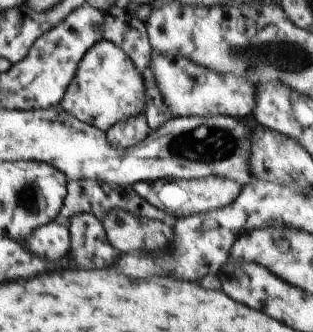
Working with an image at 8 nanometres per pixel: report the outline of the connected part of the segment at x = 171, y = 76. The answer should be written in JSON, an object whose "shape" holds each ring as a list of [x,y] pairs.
{"shape":[[[152,50],[150,69],[156,77],[158,89],[162,93],[164,105],[174,116],[232,116],[235,118],[251,118],[256,109],[256,86],[249,76],[236,77],[224,75],[196,65],[186,57],[170,57]]]}

